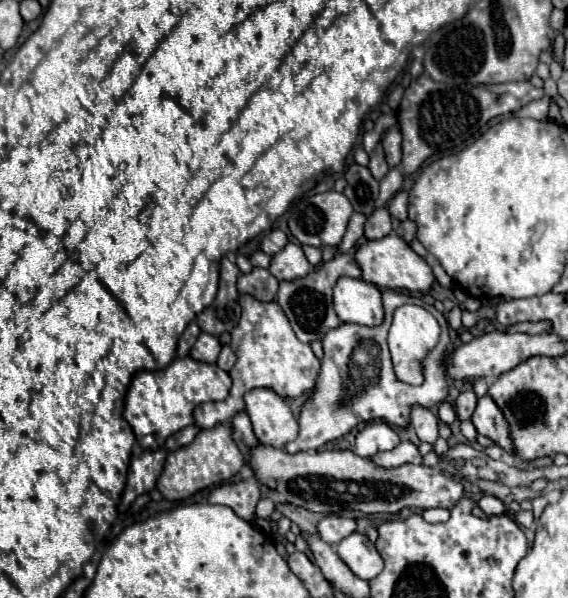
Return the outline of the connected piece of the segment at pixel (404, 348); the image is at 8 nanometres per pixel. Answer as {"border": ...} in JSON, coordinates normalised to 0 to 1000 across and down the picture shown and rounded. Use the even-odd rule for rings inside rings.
{"border":[[[717,508],[717,512],[702,512],[695,518],[695,532],[692,532],[692,542],[685,552],[685,585],[692,595],[695,625],[706,639],[717,639],[717,642],[745,639],[741,599],[769,575],[769,569],[773,569],[773,542],[762,532],[762,525],[755,525],[748,515]]]}

